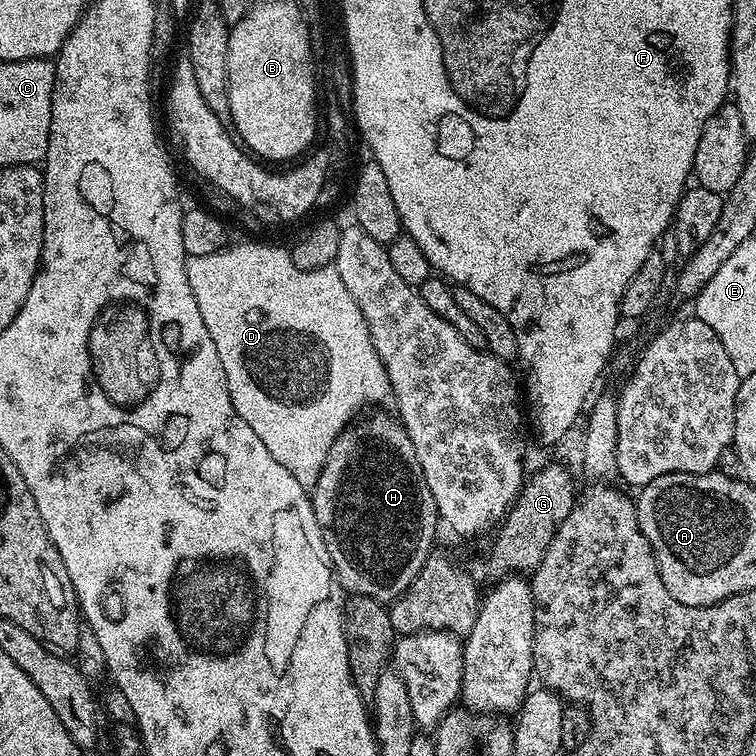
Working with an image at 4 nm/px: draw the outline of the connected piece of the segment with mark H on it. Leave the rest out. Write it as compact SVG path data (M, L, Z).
M383 411L361 415L338 434L310 495L312 509L330 554L335 583L353 596L391 602L403 594L410 582L414 582L426 558L433 555L438 517L434 494L430 494L430 486L426 486L426 474L422 474L410 434L406 434L395 415L383 416L380 412Z

